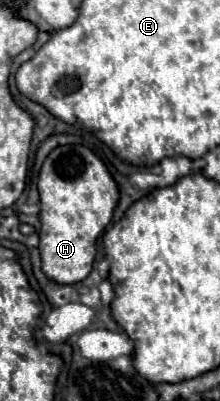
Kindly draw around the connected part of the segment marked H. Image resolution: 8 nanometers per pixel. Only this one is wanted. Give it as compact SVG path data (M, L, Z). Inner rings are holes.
M59 146L45 158L37 188L41 198L41 270L57 284L81 282L91 272L95 242L113 218L113 208L119 200L117 184L87 146Z

